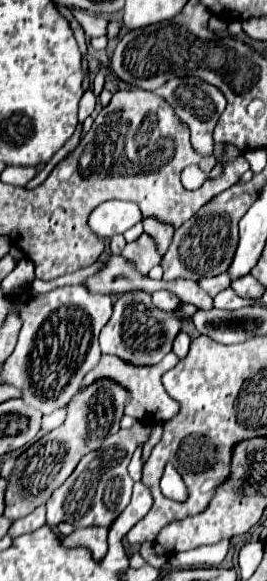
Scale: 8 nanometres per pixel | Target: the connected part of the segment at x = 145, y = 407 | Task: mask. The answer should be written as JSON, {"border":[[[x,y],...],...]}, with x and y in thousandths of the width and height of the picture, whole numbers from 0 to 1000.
{"border":[[[625,609],[596,627],[581,630],[491,630],[476,623],[461,623],[453,616],[431,616],[431,613],[378,613],[371,627],[356,630],[356,637],[326,640],[326,651],[311,651],[311,664],[296,671],[318,671],[326,664],[341,664],[341,657],[363,657],[363,654],[416,654],[416,657],[446,657],[453,664],[476,664],[476,675],[491,678],[491,685],[476,685],[476,699],[468,699],[468,713],[476,716],[498,716],[528,726],[618,726],[625,719],[648,719],[663,709],[670,709],[670,695],[655,688],[633,685],[633,678],[610,671],[610,661],[603,661],[603,647],[640,637],[655,627],[670,623],[670,616],[655,609]]]}

